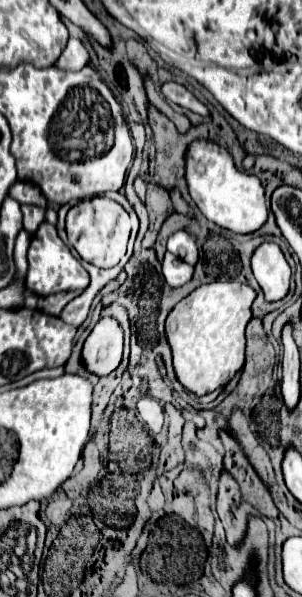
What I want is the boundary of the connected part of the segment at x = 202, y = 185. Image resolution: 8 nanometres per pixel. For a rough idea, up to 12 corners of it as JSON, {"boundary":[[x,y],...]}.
{"boundary":[[192,143],[192,201],[218,227],[250,235],[266,225],[260,179],[224,147]]}

